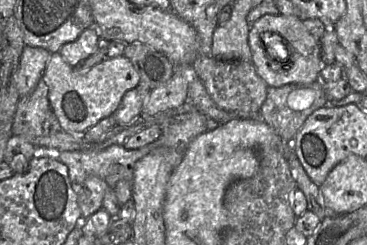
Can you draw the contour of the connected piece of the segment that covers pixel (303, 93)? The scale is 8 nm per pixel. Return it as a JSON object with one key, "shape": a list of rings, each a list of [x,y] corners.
{"shape":[[[320,80],[310,84],[269,86],[259,117],[273,127],[282,140],[294,140],[306,119],[327,104],[326,86]]]}

